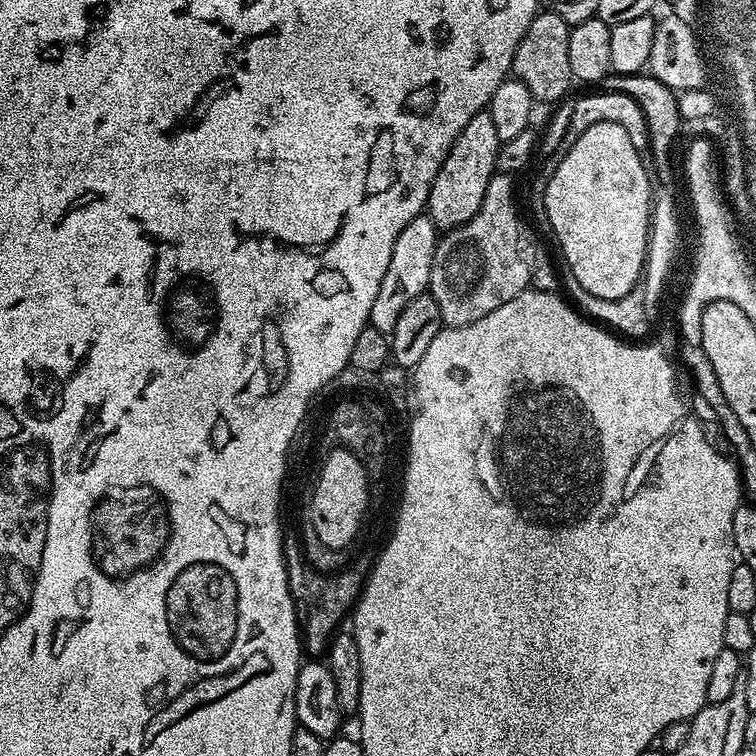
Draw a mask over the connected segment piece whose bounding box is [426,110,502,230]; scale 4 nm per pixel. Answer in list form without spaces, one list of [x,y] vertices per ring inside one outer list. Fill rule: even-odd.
[[[486,110],[466,122],[430,186],[426,214],[437,229],[457,228],[478,214],[478,206],[482,206],[482,198],[486,198],[486,186],[490,186],[490,178],[497,173],[496,155],[501,143],[494,131],[494,118],[490,118]]]

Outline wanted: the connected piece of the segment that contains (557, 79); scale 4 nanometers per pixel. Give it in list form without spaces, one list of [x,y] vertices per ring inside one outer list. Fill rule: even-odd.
[[[541,10],[530,22],[522,42],[512,59],[511,75],[530,90],[533,101],[554,100],[560,102],[569,95],[568,87],[574,84],[570,70],[570,25],[558,14]]]

